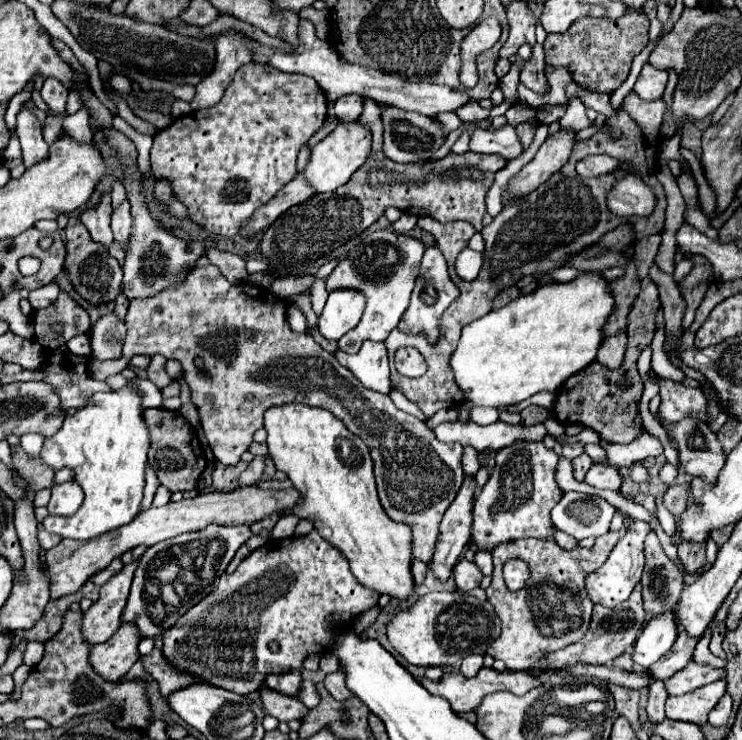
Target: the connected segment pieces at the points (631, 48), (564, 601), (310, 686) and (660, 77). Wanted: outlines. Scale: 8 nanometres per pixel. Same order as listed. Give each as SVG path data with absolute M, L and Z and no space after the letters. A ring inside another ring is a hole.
M627 7L627 11L619 19L593 19L584 17L578 19L564 33L550 33L544 41L545 61L549 65L569 67L573 73L573 81L587 85L593 91L611 93L625 79L631 69L633 57L647 47L649 17L643 9Z
M627 525L621 527L619 533L605 533L597 537L595 545L591 549L573 549L565 551L555 541L549 539L519 539L519 541L507 541L499 543L493 553L493 581L487 587L487 599L493 603L501 623L503 631L495 643L487 649L487 653L493 659L501 659L509 671L527 671L531 665L535 665L541 657L547 653L559 651L571 643L577 643L583 639L583 635L589 629L591 609L593 603L587 597L587 591L583 587L583 579L587 573L601 567L601 563L609 557L611 549L615 547L619 535ZM511 557L521 557L531 567L531 579L527 581L527 587L521 591L509 591L503 581L503 565Z
M304 680L301 684L301 690L298 694L298 699L304 703L304 705L311 709L318 705L320 701L319 694L317 693L315 684L311 681Z
M643 65L641 75L635 83L635 93L645 101L655 101L661 99L665 85L667 85L667 71L659 71L655 67Z

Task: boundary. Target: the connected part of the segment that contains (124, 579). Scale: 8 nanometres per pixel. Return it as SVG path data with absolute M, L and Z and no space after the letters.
M137 561L125 565L115 579L109 579L101 587L101 597L97 603L91 605L89 611L83 613L83 635L89 643L105 643L115 635L121 627L123 607L127 605L129 587L133 573L137 569Z

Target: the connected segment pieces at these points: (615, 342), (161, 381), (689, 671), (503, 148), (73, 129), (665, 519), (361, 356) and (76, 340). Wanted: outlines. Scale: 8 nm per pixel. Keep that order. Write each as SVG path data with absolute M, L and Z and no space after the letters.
M627 335L607 337L607 343L603 343L603 347L599 349L597 361L607 369L617 369L623 365L625 353L627 353Z
M153 355L151 357L151 363L149 363L149 367L147 367L147 377L149 377L149 381L153 381L159 389L163 389L163 387L167 387L173 379L167 375L167 371L165 371L165 363L167 363L167 359L163 355Z
M689 661L689 665L677 671L673 677L665 681L669 695L683 695L695 691L707 683L713 683L725 675L725 669L717 669L711 665L703 665L697 661Z
M505 123L503 127L491 131L491 129L475 129L471 135L470 151L481 154L495 154L513 159L523 153L523 147L517 139L515 127Z
M82 105L81 109L75 113L75 115L69 115L69 119L65 121L65 131L69 133L69 137L81 141L81 143L87 143L93 139L93 131L89 127L89 113L87 107Z
M661 492L656 498L657 505L657 518L665 531L669 536L673 536L676 533L676 523L674 517L665 509L663 505L663 495L664 492Z
M365 341L361 351L355 355L347 355L341 349L335 351L339 363L349 367L353 375L365 383L365 387L381 393L389 393L389 363L387 363L387 347L385 343Z
M87 334L71 338L67 342L67 347L69 347L69 351L73 351L73 353L77 353L77 355L85 355L85 357L91 355L90 338Z

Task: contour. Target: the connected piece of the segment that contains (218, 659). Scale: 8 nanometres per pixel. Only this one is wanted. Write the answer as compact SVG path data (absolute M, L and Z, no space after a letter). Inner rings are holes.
M317 529L303 537L293 535L281 541L273 539L251 551L233 573L221 575L215 591L191 607L175 627L163 633L163 655L181 671L195 673L217 687L249 695L259 689L265 675L301 669L301 663L309 653L325 653L327 643L331 643L331 621L341 619L351 625L355 615L375 607L377 599L379 593L357 583L351 575L347 557L323 539ZM271 641L279 645L277 651L269 649Z

